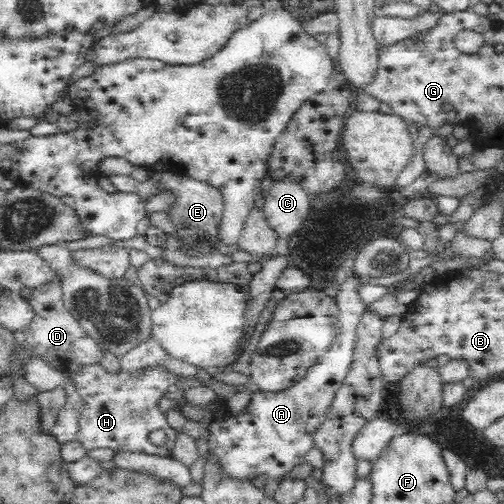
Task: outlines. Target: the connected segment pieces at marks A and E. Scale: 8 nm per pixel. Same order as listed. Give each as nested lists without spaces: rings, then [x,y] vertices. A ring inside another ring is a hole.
[[[358,276],[348,277],[339,287],[335,297],[340,314],[336,325],[336,336],[319,361],[311,366],[306,378],[292,388],[282,392],[257,391],[250,403],[238,415],[228,414],[226,418],[208,423],[209,458],[216,463],[220,475],[236,481],[257,481],[286,478],[287,472],[304,462],[304,456],[314,448],[317,428],[326,420],[336,391],[343,384],[349,372],[356,342],[356,328],[365,314],[366,306],[359,296],[357,287],[362,286]]]
[[[153,168],[153,173],[150,173],[148,175],[148,180],[144,180],[144,182],[139,182],[138,180],[135,180],[133,177],[131,177],[130,175],[112,175],[112,176],[108,176],[109,180],[113,183],[113,186],[115,186],[115,188],[118,190],[118,192],[132,192],[132,194],[138,194],[138,196],[140,196],[140,198],[142,198],[142,200],[144,200],[145,202],[148,199],[151,199],[153,196],[159,195],[160,193],[170,193],[172,194],[172,197],[174,197],[174,200],[172,200],[172,204],[170,204],[170,206],[168,206],[168,208],[166,208],[166,210],[164,210],[164,212],[166,214],[168,214],[168,218],[170,218],[170,222],[174,222],[176,229],[178,229],[176,232],[176,236],[180,236],[180,241],[178,241],[178,239],[176,239],[174,237],[174,234],[168,234],[168,238],[170,241],[170,245],[163,245],[161,248],[166,248],[167,246],[173,246],[174,248],[180,248],[180,249],[184,249],[184,252],[187,252],[189,254],[191,254],[192,256],[204,256],[204,254],[209,253],[209,252],[216,252],[216,243],[221,243],[222,245],[224,245],[224,243],[222,243],[222,241],[220,241],[220,236],[218,236],[218,232],[220,232],[219,230],[219,226],[220,223],[222,222],[223,219],[223,210],[224,210],[224,199],[222,196],[222,193],[220,192],[219,188],[216,188],[214,186],[212,186],[211,184],[208,184],[206,182],[202,182],[200,180],[196,180],[195,178],[192,178],[191,176],[188,176],[185,173],[178,173],[176,171],[172,171],[169,168]]]

